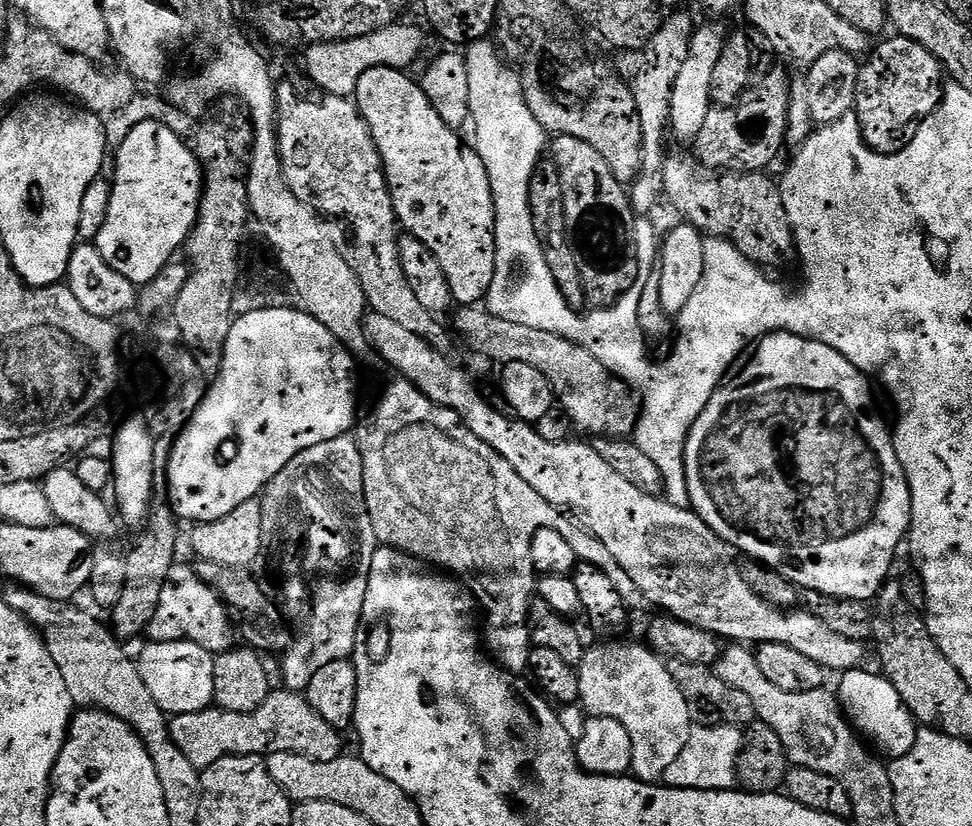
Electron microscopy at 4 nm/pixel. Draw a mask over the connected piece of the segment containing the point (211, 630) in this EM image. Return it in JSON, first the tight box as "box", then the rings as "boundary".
{"box":[146,562,237,654],"boundary":[[[178,562],[166,578],[158,610],[154,610],[146,636],[152,642],[194,642],[210,653],[219,654],[228,652],[237,643],[235,630],[228,607],[220,601],[217,592],[200,580],[195,567],[187,568],[184,562]]]}

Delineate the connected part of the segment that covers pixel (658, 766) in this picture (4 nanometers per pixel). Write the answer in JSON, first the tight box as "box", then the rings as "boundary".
{"box":[578,642,694,784],"boundary":[[[596,642],[593,648],[591,645],[585,651],[582,662],[578,665],[579,703],[588,716],[614,718],[622,722],[626,734],[630,734],[631,775],[644,784],[654,784],[663,781],[666,769],[678,759],[678,754],[682,754],[686,738],[690,738],[692,733],[694,721],[690,714],[690,706],[686,706],[686,698],[682,698],[682,690],[678,690],[678,682],[674,682],[667,663],[657,656],[647,643],[620,643],[624,642]]]}

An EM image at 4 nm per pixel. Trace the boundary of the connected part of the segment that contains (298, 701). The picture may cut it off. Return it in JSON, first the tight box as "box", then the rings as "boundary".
{"box":[170,690,345,770],"boundary":[[[281,690],[269,691],[266,702],[258,706],[253,712],[225,712],[223,708],[211,707],[194,714],[182,714],[171,717],[170,727],[174,746],[186,754],[190,766],[201,770],[214,766],[223,756],[263,756],[267,757],[270,752],[289,752],[305,756],[318,762],[334,762],[345,751],[344,744],[340,741],[341,733],[330,722],[324,719],[308,701],[307,695],[299,691]]]}

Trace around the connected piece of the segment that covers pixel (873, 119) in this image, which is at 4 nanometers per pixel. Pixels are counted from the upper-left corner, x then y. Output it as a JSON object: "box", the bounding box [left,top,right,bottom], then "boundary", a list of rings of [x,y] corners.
{"box":[854,34,946,154],"boundary":[[[892,34],[889,40],[882,41],[875,48],[876,45],[867,57],[869,60],[860,64],[854,115],[860,123],[860,136],[865,144],[877,154],[891,154],[902,151],[912,141],[914,134],[918,134],[920,123],[940,105],[940,99],[944,96],[946,73],[940,67],[938,58],[934,58],[926,46],[905,36]]]}

